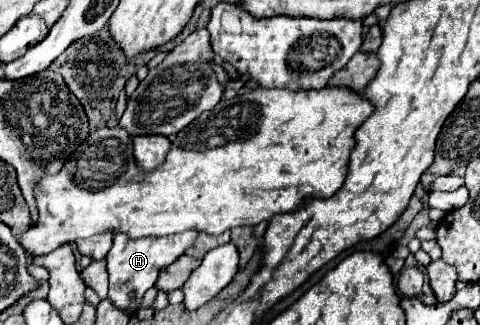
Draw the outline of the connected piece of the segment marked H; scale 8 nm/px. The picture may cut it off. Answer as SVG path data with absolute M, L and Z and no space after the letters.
M189 229L177 235L165 235L165 237L141 237L131 239L125 233L115 233L113 247L107 253L107 271L109 271L109 299L119 309L139 309L143 293L151 289L157 281L159 271L173 263L179 255L183 255L197 239L199 231Z

